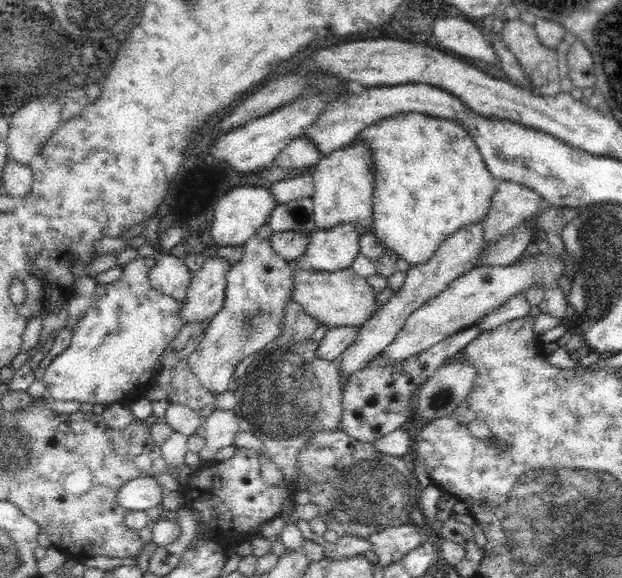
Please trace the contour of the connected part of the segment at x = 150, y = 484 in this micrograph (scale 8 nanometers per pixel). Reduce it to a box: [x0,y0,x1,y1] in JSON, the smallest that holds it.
[115,475,163,511]

